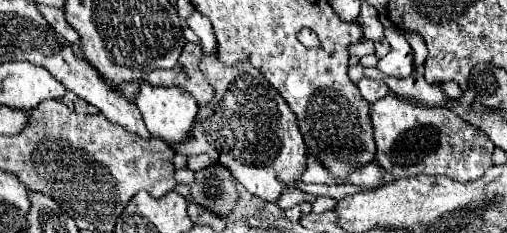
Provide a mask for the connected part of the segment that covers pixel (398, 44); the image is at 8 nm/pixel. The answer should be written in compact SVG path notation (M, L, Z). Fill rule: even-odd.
M385 29L391 51L377 63L377 69L389 77L409 77L413 73L413 49L401 29Z

